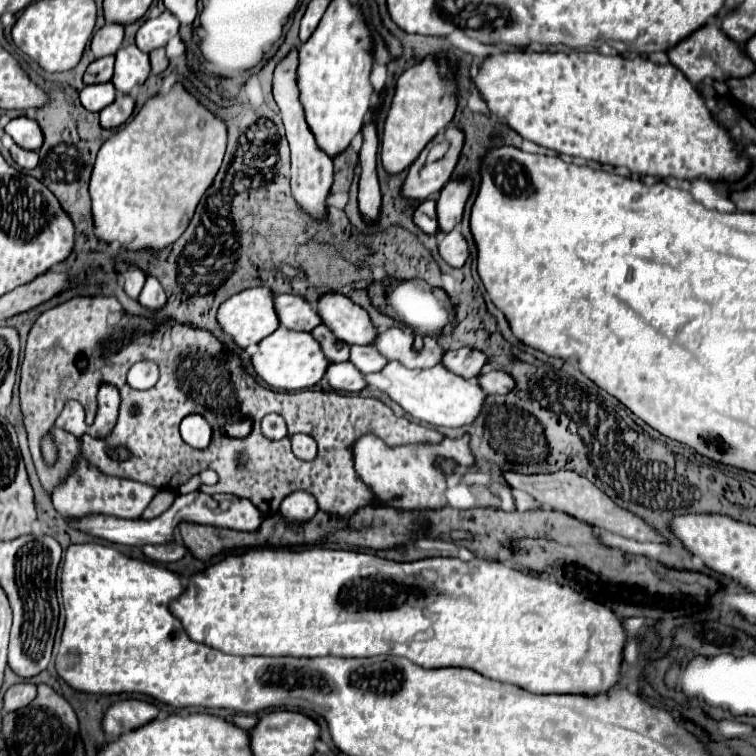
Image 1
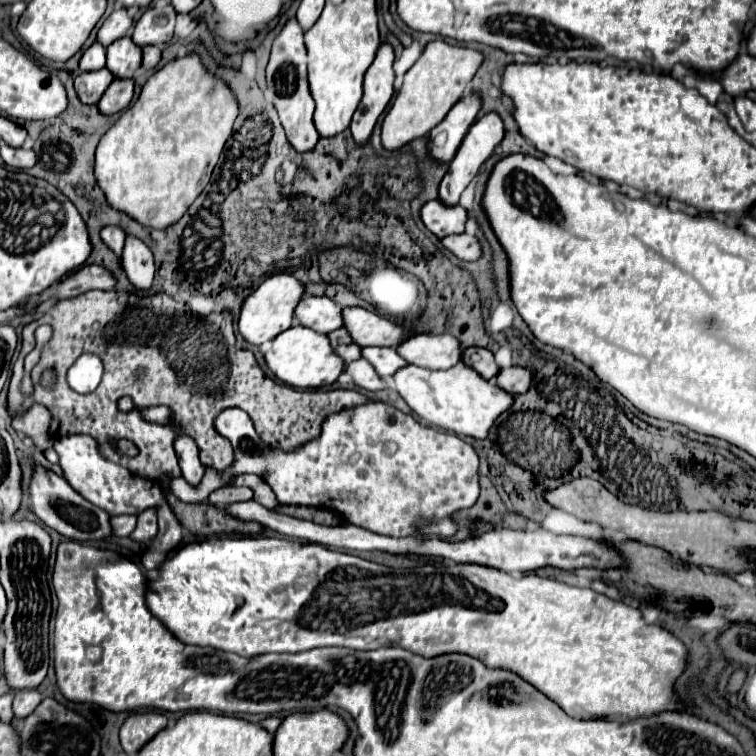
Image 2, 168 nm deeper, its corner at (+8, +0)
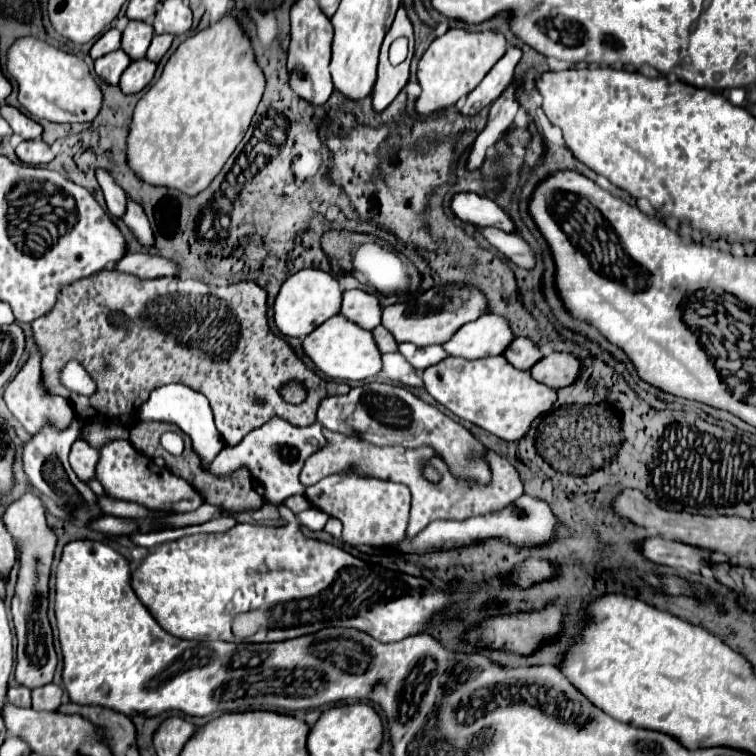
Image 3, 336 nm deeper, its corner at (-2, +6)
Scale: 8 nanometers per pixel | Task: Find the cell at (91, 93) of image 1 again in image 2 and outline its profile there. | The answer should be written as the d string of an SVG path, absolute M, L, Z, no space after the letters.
M107 69L93 71L93 73L81 73L75 77L75 91L85 105L97 105L101 95L111 85L113 75L109 75Z

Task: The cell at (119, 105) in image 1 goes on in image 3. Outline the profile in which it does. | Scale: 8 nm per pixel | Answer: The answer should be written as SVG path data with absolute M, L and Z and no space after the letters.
M149 59L131 61L131 65L123 71L119 87L123 89L123 93L139 93L141 89L145 89L151 83L155 69L157 69L157 63L153 63Z

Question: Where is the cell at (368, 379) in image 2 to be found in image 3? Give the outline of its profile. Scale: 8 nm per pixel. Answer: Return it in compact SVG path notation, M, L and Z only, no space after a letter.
M385 353L383 355L383 373L397 385L407 387L423 387L421 371L415 369L401 353Z

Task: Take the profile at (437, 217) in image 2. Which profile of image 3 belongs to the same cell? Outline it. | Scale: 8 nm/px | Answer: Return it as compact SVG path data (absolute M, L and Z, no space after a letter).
M459 193L451 203L453 213L469 223L477 223L479 227L497 227L507 233L515 233L515 223L505 209L501 209L495 201L479 197L475 193Z

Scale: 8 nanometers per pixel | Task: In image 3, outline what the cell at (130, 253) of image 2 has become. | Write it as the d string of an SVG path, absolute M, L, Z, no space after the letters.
M127 195L127 211L123 213L123 221L143 245L151 245L151 227L149 227L147 215L143 207L137 201L133 201L129 195Z

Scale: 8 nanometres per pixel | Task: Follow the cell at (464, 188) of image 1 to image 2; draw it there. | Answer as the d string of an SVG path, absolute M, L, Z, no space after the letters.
M487 113L487 115L483 115L481 119L477 119L477 121L471 125L471 129L469 129L469 133L465 135L465 139L463 139L463 143L461 143L457 155L455 155L453 161L449 163L449 171L445 173L445 177L443 177L441 185L439 185L439 201L441 201L443 205L453 207L453 205L459 203L461 193L467 189L467 185L469 185L469 183L473 181L473 177L477 175L479 167L487 161L487 157L493 153L493 149L495 149L501 141L503 141L503 121L501 121L501 117L499 117L497 113Z

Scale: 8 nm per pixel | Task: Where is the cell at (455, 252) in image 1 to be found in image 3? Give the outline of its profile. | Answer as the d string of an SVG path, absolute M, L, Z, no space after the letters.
M485 227L481 229L481 233L487 237L487 241L501 253L505 255L511 263L525 267L525 269L533 269L535 267L535 253L529 247L527 241L523 241L519 235L513 233L505 233L501 229L495 227Z

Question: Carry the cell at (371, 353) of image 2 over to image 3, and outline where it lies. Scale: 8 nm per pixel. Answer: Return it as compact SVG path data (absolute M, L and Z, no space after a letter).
M401 343L399 351L407 357L407 361L411 361L411 365L417 365L421 371L431 365L437 365L449 357L449 353L441 345L417 347L417 345L409 345L409 343Z

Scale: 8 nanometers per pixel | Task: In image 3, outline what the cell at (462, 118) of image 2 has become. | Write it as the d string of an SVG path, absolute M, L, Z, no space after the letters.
M509 47L507 53L497 61L497 65L487 73L487 77L473 89L473 93L467 97L467 103L461 107L463 115L475 115L483 107L491 105L513 81L513 73L517 63L521 61L521 49Z

